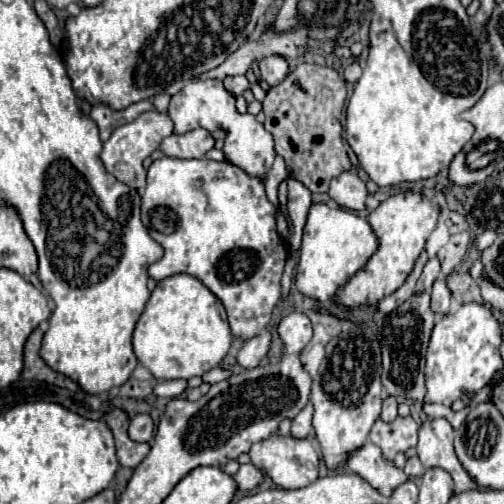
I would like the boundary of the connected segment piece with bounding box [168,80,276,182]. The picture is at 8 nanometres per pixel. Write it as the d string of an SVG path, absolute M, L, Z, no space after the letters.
M200 80L186 84L178 94L172 96L168 116L174 122L174 134L186 134L194 128L206 128L208 132L222 128L226 132L226 144L234 150L234 156L226 156L226 160L242 168L246 174L266 182L266 174L276 156L272 134L266 132L266 128L252 114L240 114L236 110L234 96L224 88L222 80Z

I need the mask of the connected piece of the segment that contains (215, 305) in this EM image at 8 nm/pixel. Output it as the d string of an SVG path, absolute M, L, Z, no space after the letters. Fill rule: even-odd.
M174 274L160 280L134 330L134 354L154 378L188 380L216 368L228 354L232 332L222 302L194 276Z

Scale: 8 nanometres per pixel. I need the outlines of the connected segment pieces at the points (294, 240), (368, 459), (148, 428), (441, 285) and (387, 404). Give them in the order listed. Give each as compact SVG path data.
M288 178L288 204L286 204L286 210L288 210L288 218L292 222L292 230L290 230L290 236L288 236L288 250L290 252L296 252L300 248L302 228L304 228L310 204L312 204L310 190L302 182L298 182L294 178Z
M364 442L360 448L356 448L356 452L350 452L346 458L346 468L350 468L386 496L390 496L394 488L408 480L404 470L396 468L394 462L384 460L380 448L376 448L372 442Z
M136 414L130 422L128 436L134 442L150 442L154 436L154 422L152 422L150 414Z
M438 278L436 284L432 286L432 304L430 304L432 310L436 314L448 314L448 310L450 310L450 298L452 298L452 294L450 294L444 278Z
M388 396L388 398L384 400L384 406L382 406L382 414L380 414L380 418L382 418L384 422L392 422L392 420L398 416L396 408L398 408L398 400L396 400L396 396Z

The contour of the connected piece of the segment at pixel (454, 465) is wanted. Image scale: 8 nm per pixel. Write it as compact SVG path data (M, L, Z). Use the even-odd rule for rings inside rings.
M444 418L426 420L418 430L416 452L420 462L424 464L424 468L440 466L446 472L450 472L454 480L454 492L466 492L478 488L476 482L462 468L460 460L456 458L452 440L454 440L454 428L450 426L448 420Z

